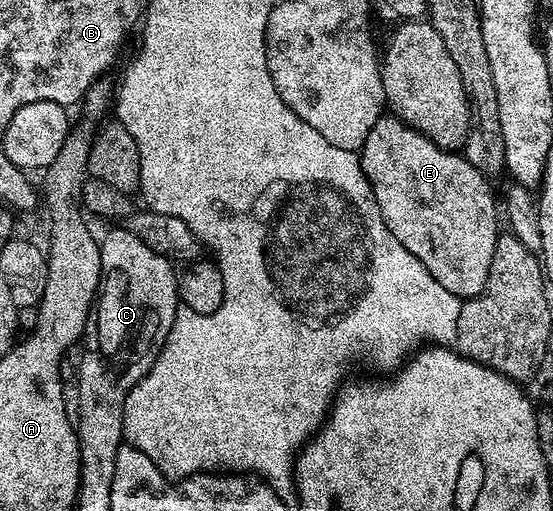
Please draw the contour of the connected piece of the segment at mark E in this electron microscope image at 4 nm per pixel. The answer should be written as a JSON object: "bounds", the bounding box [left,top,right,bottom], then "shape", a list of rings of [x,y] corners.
{"bounds":[361,114,501,298],"shape":[[[394,114],[380,116],[379,121],[373,126],[373,130],[369,130],[361,149],[361,163],[363,172],[371,182],[377,206],[381,210],[389,230],[397,238],[397,242],[401,242],[411,254],[417,257],[425,266],[425,270],[429,270],[429,274],[433,274],[433,278],[437,278],[437,282],[441,282],[441,286],[445,286],[445,290],[449,290],[454,296],[470,298],[481,294],[481,290],[485,286],[485,278],[489,278],[489,262],[493,262],[493,250],[497,246],[497,238],[501,234],[501,212],[497,207],[496,193],[494,196],[490,186],[487,185],[488,177],[475,169],[463,154],[455,150],[438,148],[433,142],[429,142],[429,138],[425,138],[425,134],[421,134],[416,128],[410,128],[405,121],[400,120]]]}

